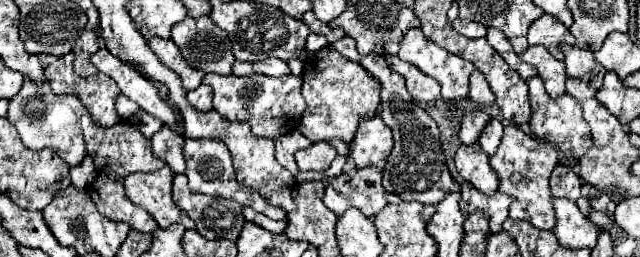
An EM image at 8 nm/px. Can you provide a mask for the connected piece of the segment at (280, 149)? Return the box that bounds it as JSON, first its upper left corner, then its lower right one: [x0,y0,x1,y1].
[275,130,311,176]

